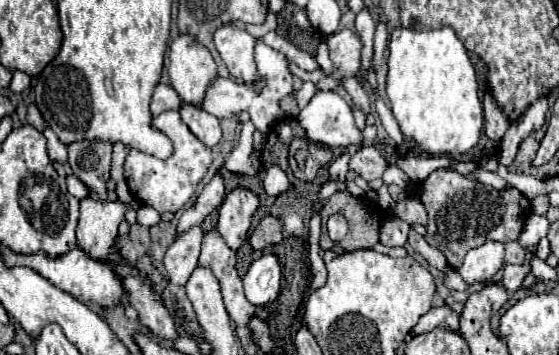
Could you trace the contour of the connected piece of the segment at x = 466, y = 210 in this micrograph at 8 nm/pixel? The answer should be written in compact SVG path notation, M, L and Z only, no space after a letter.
M437 169L423 181L423 197L421 203L429 213L427 225L427 243L445 253L447 263L453 269L459 269L463 257L469 249L483 245L485 241L507 243L517 239L527 215L531 213L529 201L517 189L497 191L489 185L483 185L475 179L463 177L459 173L451 173L449 169Z

